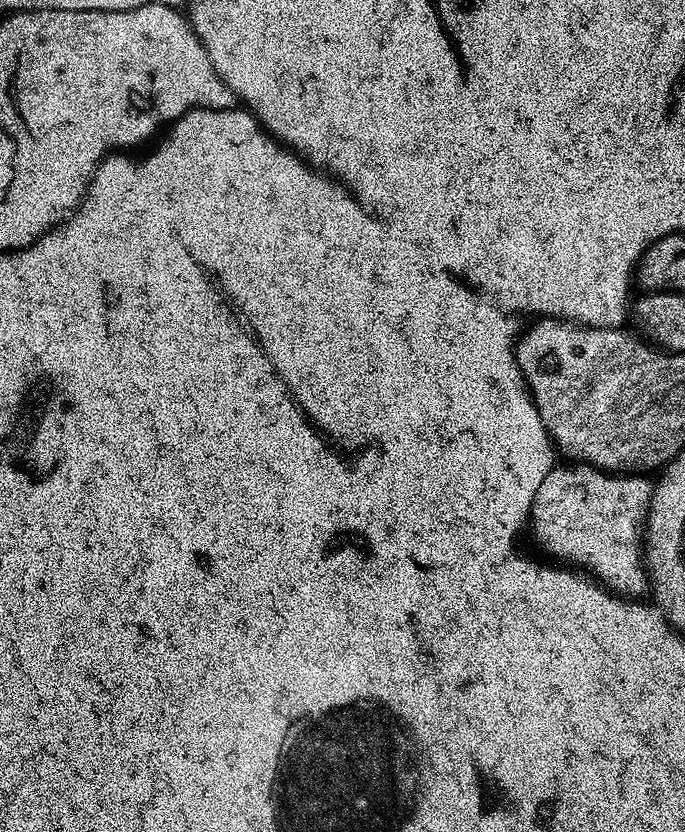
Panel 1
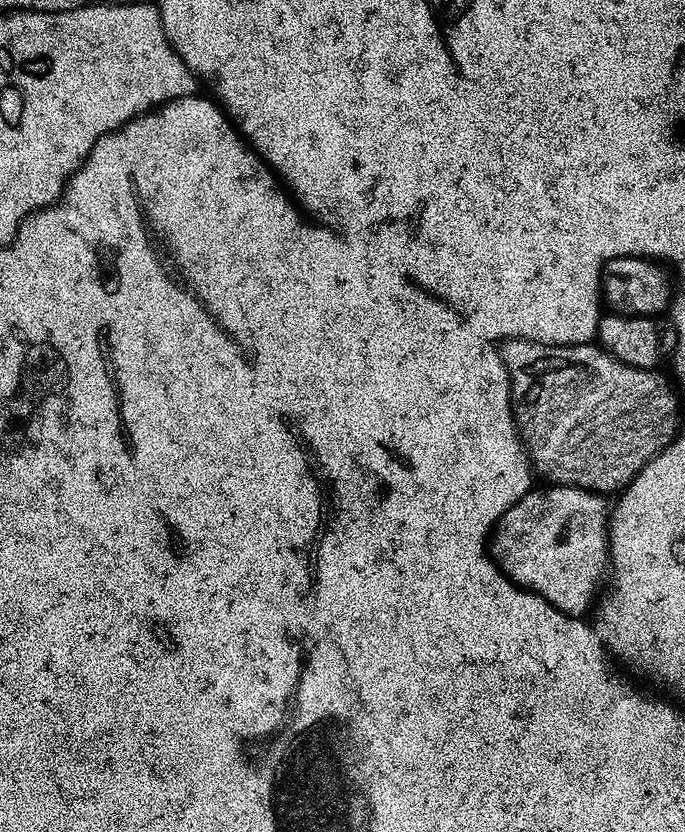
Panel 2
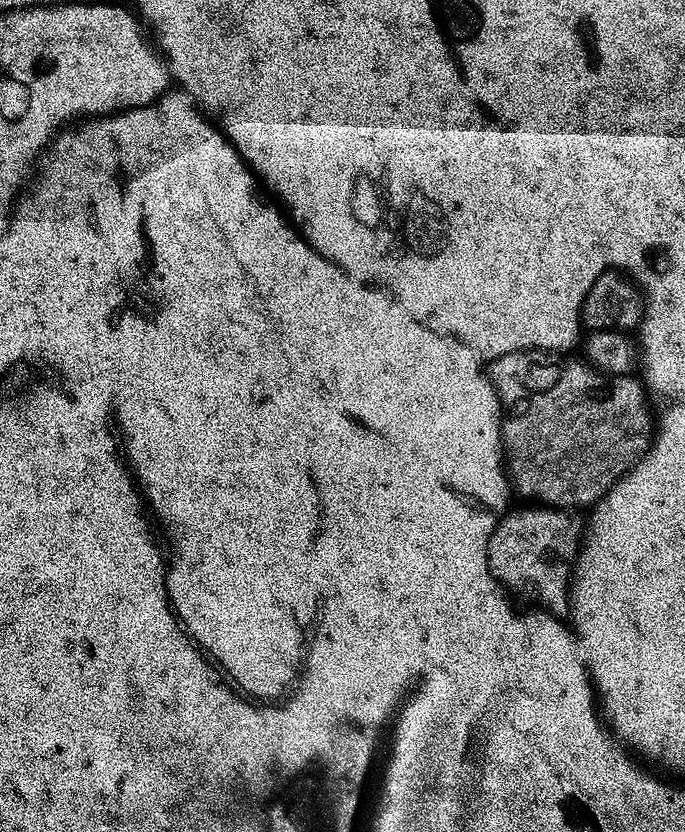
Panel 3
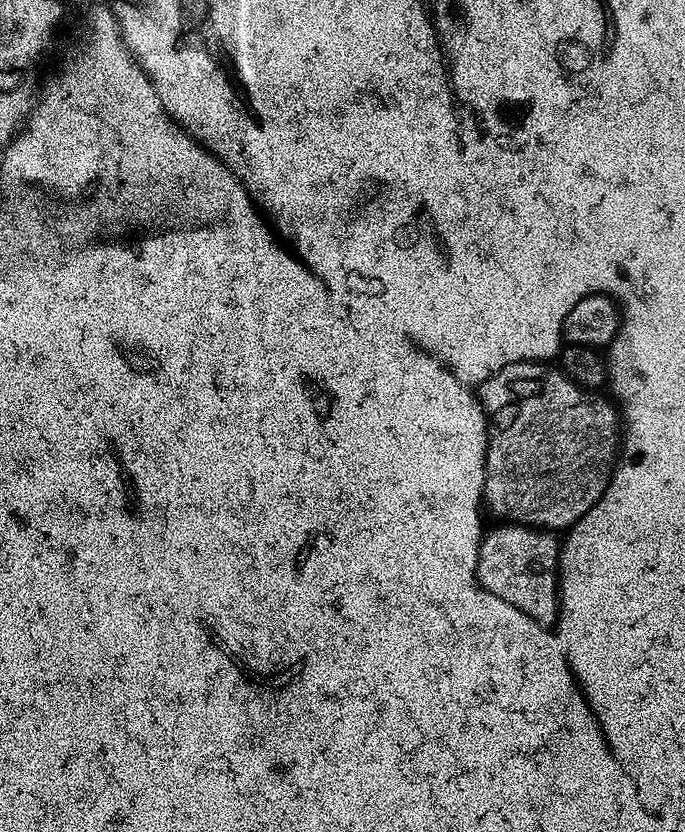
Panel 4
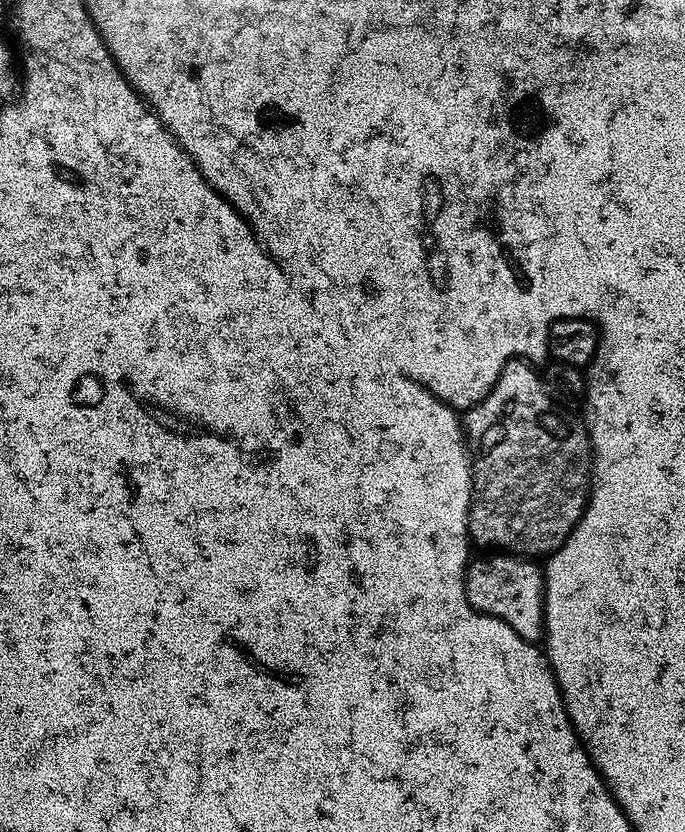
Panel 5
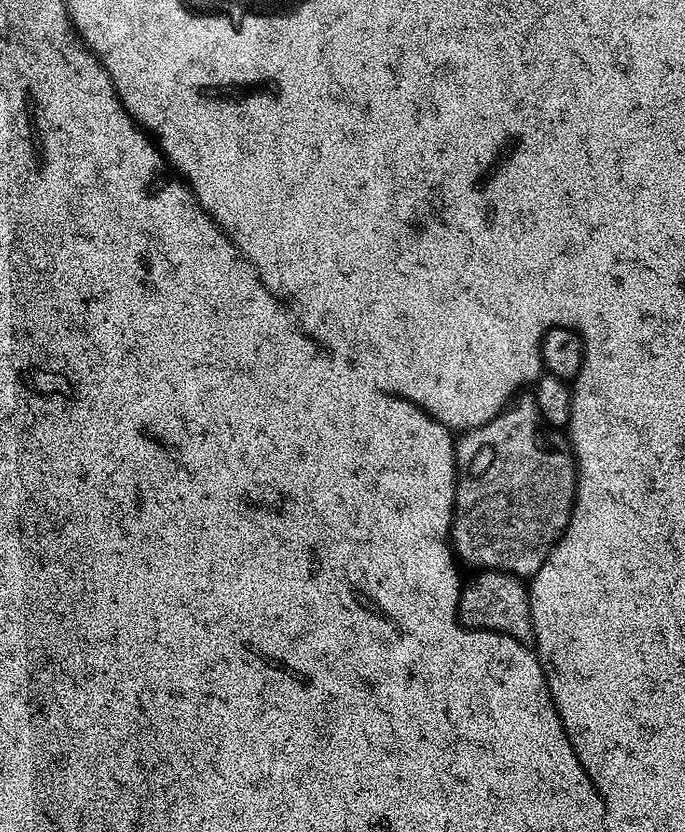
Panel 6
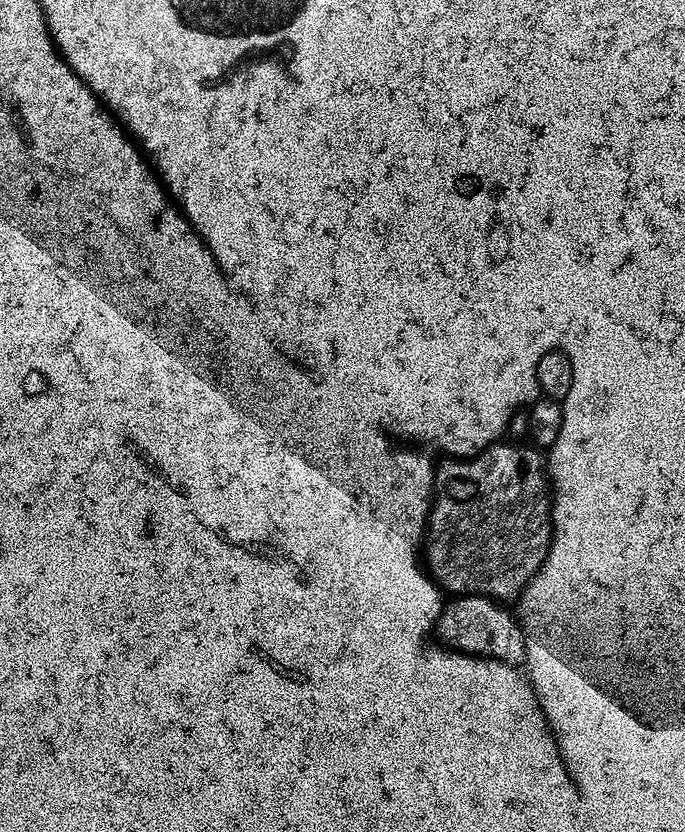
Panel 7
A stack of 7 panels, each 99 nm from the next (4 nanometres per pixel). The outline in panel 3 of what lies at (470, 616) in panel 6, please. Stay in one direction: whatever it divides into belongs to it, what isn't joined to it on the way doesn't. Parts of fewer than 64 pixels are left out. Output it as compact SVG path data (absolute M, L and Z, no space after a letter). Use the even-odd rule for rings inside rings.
M524 506L528 508L509 509L504 513L502 522L497 523L487 543L487 560L494 578L513 597L521 596L529 600L529 605L539 606L552 616L564 618L571 609L571 574L575 567L575 551L570 551L570 540L579 539L580 526L567 509L550 508L547 506Z

